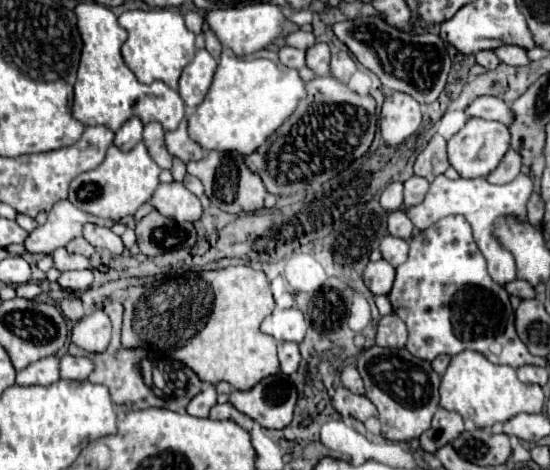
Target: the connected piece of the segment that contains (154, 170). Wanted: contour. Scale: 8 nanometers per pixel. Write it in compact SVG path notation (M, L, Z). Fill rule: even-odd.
M138 143L128 153L124 153L112 145L108 149L102 165L98 165L92 171L80 173L78 177L72 179L68 201L72 201L72 205L76 205L80 211L118 221L128 215L134 215L136 209L150 199L150 195L154 193L154 189L160 183L158 175L160 175L160 167L152 161L144 143Z

